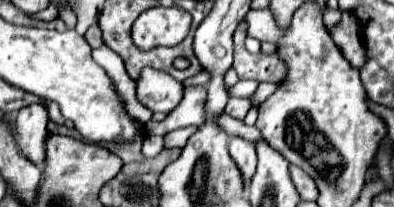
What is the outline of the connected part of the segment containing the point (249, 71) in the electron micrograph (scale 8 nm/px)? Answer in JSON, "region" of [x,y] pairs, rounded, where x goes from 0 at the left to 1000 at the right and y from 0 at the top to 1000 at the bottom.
{"region":[[[624,101],[604,121],[591,169],[594,300],[591,333],[604,353],[609,382],[645,382],[645,391],[690,391],[706,401],[726,362],[726,314],[706,256],[695,246],[685,266],[660,251],[635,266],[619,237],[619,188],[624,188]]]}

